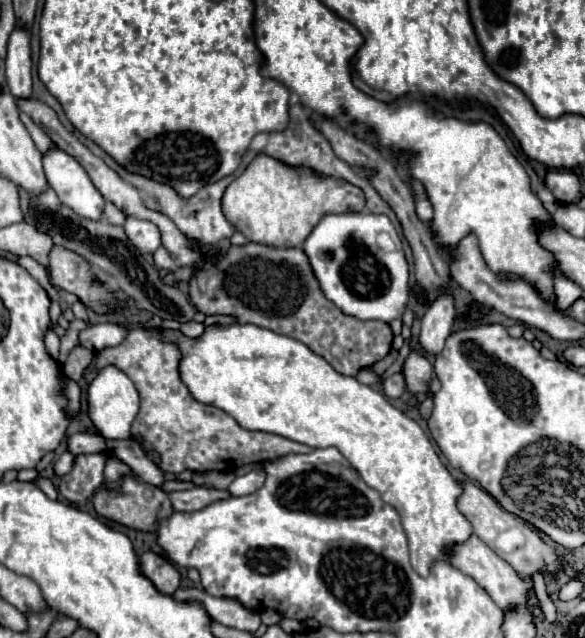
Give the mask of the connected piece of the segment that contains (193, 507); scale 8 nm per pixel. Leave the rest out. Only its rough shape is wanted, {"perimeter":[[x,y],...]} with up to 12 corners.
{"perimeter":[[211,486],[169,494],[173,510],[185,514],[231,496]]}

